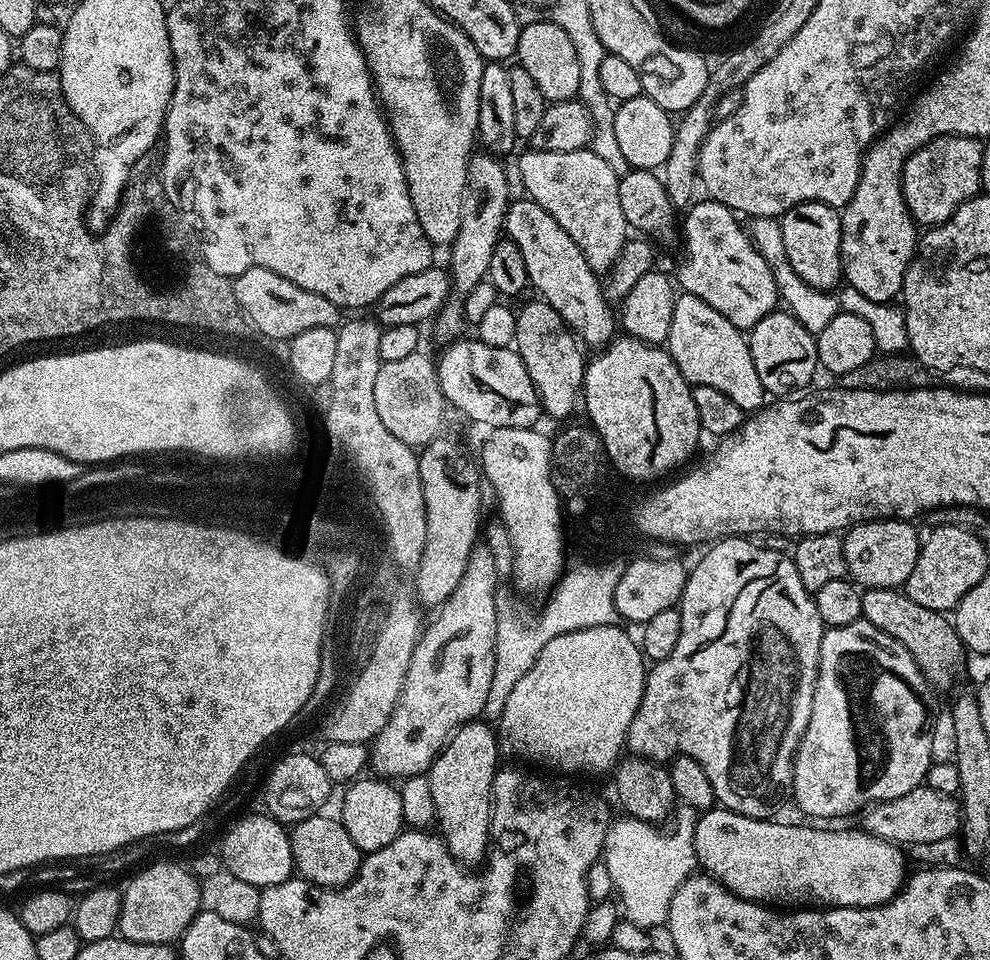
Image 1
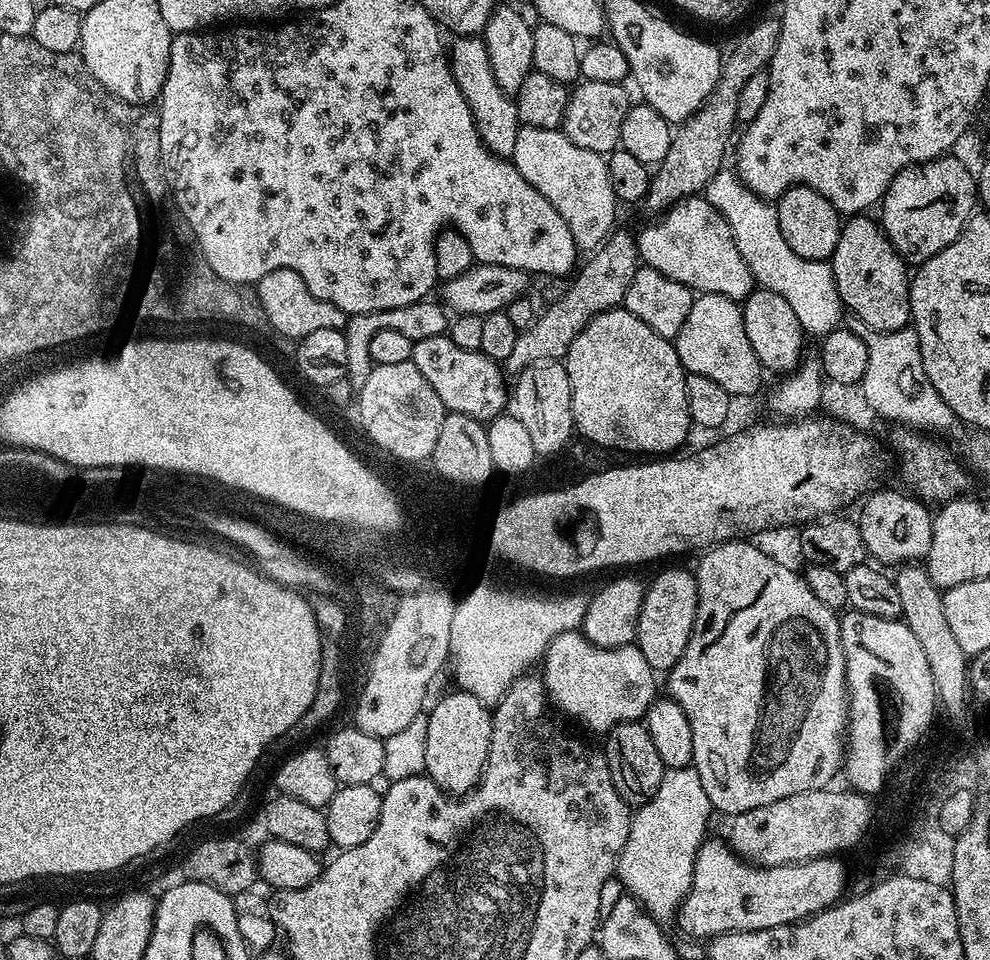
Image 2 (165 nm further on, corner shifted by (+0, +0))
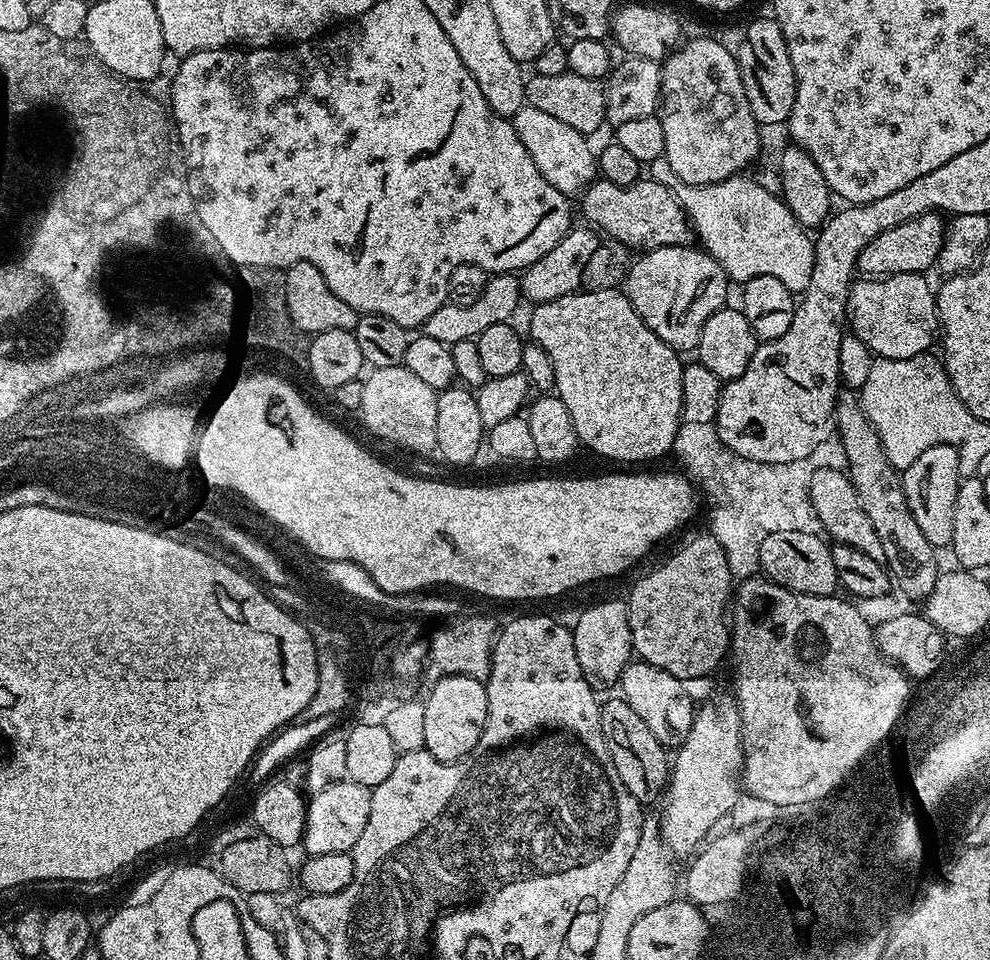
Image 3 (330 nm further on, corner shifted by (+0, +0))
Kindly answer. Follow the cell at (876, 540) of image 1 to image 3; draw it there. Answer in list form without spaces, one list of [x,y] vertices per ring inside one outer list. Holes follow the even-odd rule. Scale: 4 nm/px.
[[[939,444],[930,446],[930,450],[922,450],[922,454],[918,454],[918,458],[914,458],[914,462],[910,462],[910,466],[903,469],[902,483],[908,505],[914,514],[914,522],[922,526],[922,534],[926,534],[926,542],[933,544],[938,550],[947,549],[954,538],[954,506],[962,483],[958,450],[953,444]]]

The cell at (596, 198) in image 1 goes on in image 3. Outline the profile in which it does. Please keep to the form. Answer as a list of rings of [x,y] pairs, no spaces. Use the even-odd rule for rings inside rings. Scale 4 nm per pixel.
[[[527,106],[520,108],[518,114],[511,117],[511,121],[522,146],[526,146],[526,154],[534,158],[538,174],[542,174],[542,178],[546,178],[546,182],[550,182],[550,186],[557,188],[561,194],[569,198],[575,197],[597,179],[597,153],[594,148],[592,152],[591,146],[588,145],[589,137],[574,130],[574,126],[566,126],[566,122],[561,122],[559,118],[553,118],[543,110],[534,110]]]

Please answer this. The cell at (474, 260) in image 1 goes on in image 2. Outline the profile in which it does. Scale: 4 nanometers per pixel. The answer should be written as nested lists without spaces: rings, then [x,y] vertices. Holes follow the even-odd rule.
[[[479,35],[462,36],[453,41],[447,53],[448,63],[452,66],[454,82],[458,82],[462,90],[462,98],[466,98],[466,106],[470,106],[480,140],[496,156],[510,158],[522,127],[515,99],[506,95],[502,86],[498,86],[494,70],[490,70],[490,54],[486,54],[486,46]]]

